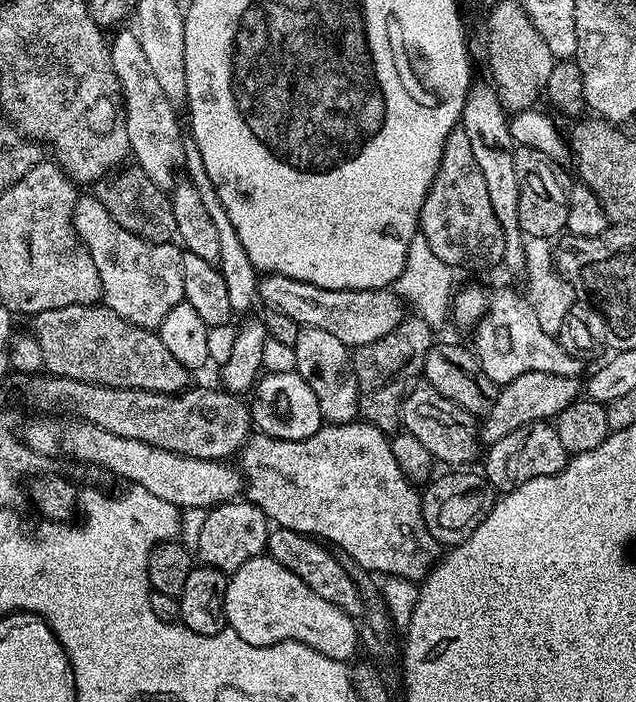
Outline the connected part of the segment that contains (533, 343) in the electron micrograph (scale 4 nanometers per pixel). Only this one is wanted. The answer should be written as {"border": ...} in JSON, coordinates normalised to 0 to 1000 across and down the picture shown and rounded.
{"border":[[[805,410],[772,417],[766,443],[745,463],[745,473],[748,473],[747,500],[753,511],[764,516],[767,537],[783,550],[808,544],[808,538],[814,538],[814,533],[822,530],[910,537],[912,528],[921,523],[920,514],[884,499],[876,480],[852,470],[844,450],[840,449],[840,436],[832,430],[829,420],[818,417],[816,422]]]}

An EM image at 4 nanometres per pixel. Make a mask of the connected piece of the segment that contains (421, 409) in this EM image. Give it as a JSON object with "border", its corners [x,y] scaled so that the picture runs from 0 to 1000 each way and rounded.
{"border":[[[670,544],[656,546],[634,560],[629,601],[642,621],[657,624],[657,630],[670,635],[681,657],[692,660],[693,655],[695,660],[704,661],[698,664],[736,664],[748,650],[752,604],[742,588],[708,573],[708,567],[695,567],[695,561],[689,561],[689,556],[682,556]]]}

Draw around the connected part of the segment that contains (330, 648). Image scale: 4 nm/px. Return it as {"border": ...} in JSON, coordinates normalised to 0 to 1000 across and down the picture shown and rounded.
{"border":[[[420,789],[393,795],[393,801],[381,801],[374,812],[357,822],[352,849],[354,880],[357,893],[371,899],[374,909],[393,915],[393,920],[425,920],[445,912],[467,912],[500,932],[513,932],[513,937],[552,942],[552,934],[563,929],[563,889],[555,879],[547,877],[525,858],[513,858],[513,852],[494,846],[469,818],[456,818],[443,801]]]}

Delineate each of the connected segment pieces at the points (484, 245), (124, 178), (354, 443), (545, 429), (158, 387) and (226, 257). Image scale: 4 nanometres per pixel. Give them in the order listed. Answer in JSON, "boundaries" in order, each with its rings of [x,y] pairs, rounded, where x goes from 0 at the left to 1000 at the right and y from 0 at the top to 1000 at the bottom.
{"boundaries":[[[[722,179],[701,197],[689,248],[682,248],[670,288],[664,288],[657,330],[676,345],[676,356],[714,385],[774,382],[792,369],[792,329],[770,291],[764,254],[758,254],[758,242],[745,231],[739,197]]],[[[219,236],[190,238],[178,242],[170,249],[153,256],[148,264],[148,278],[160,293],[204,333],[217,333],[225,342],[234,342],[244,348],[263,348],[277,336],[274,322],[274,299],[266,275],[250,268],[242,259],[236,259],[233,249]]],[[[566,595],[552,598],[547,604],[511,603],[494,618],[487,618],[487,624],[475,624],[473,627],[439,627],[429,621],[398,618],[390,623],[390,627],[384,631],[384,637],[374,645],[374,665],[384,681],[387,711],[399,721],[406,721],[406,726],[412,726],[412,732],[420,735],[432,751],[454,752],[464,758],[475,759],[476,764],[489,764],[505,772],[514,772],[524,782],[539,788],[542,793],[547,791],[561,803],[558,806],[561,811],[580,818],[599,815],[599,822],[604,823],[631,821],[640,826],[665,828],[681,803],[692,796],[695,781],[693,776],[687,775],[682,765],[679,765],[667,742],[664,721],[660,719],[664,711],[662,697],[649,685],[642,682],[642,677],[632,670],[632,664],[626,664],[626,652],[619,652],[616,634],[618,628],[612,625],[605,615],[594,613],[585,604]]],[[[841,598],[808,613],[808,618],[796,618],[796,624],[766,634],[764,642],[767,651],[761,655],[758,677],[786,704],[807,701],[814,692],[847,678],[877,675],[893,662],[896,654],[890,635],[884,635],[884,628],[877,625],[873,603],[860,598]]],[[[159,430],[156,433],[124,433],[97,436],[85,442],[66,442],[49,452],[47,472],[66,493],[69,524],[80,534],[102,536],[127,541],[137,547],[165,547],[175,553],[222,553],[237,558],[280,560],[297,551],[299,527],[261,499],[250,472],[220,467],[211,459],[192,453],[179,440]]],[[[299,191],[288,192],[286,229],[288,244],[296,244],[294,255],[311,271],[318,281],[318,288],[324,293],[324,301],[330,303],[330,312],[336,315],[336,322],[343,326],[343,368],[340,376],[346,383],[349,396],[355,396],[355,415],[362,423],[362,436],[366,446],[390,444],[396,439],[396,432],[406,427],[406,389],[403,380],[393,373],[393,362],[387,362],[387,350],[381,350],[381,339],[374,328],[368,328],[368,316],[362,316],[362,305],[355,305],[355,293],[349,293],[349,282],[343,282],[343,271],[336,271],[336,259],[330,259],[330,248],[324,248],[324,236],[318,231],[318,219],[311,214],[311,202]]]]}

